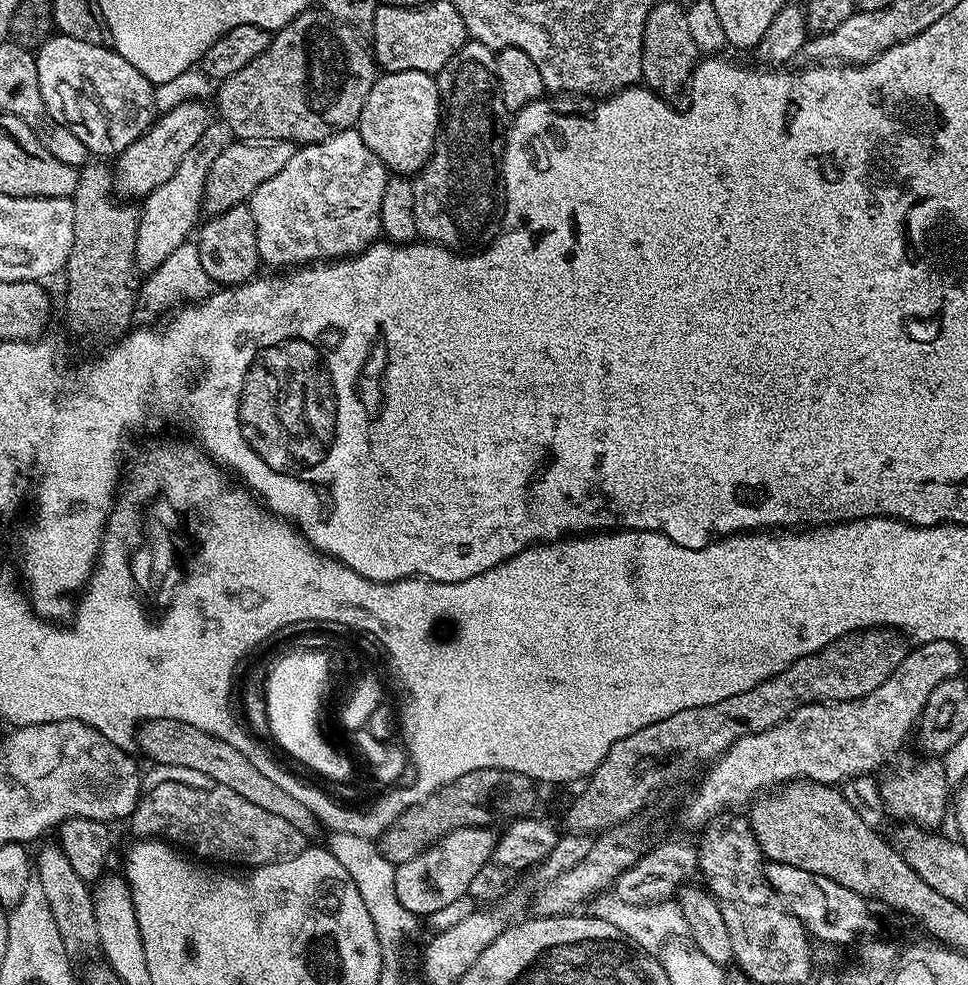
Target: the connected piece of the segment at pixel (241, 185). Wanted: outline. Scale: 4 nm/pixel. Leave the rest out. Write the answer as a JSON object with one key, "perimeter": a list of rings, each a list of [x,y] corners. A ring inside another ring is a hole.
{"perimeter":[[[236,140],[218,154],[214,166],[210,166],[210,174],[204,191],[203,211],[208,214],[225,212],[234,206],[251,201],[254,190],[262,186],[262,182],[270,182],[278,170],[284,169],[286,162],[294,158],[297,145],[290,140]]]}

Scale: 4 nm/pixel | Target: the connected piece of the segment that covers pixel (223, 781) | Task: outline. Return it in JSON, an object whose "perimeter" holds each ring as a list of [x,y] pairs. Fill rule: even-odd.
{"perimeter":[[[154,719],[145,721],[137,729],[137,747],[152,760],[165,764],[168,768],[185,768],[188,772],[201,772],[205,781],[221,788],[234,790],[234,794],[242,794],[246,802],[254,802],[254,806],[262,806],[269,814],[278,818],[286,818],[290,826],[294,826],[305,838],[312,838],[318,829],[316,815],[312,809],[302,806],[298,798],[286,794],[281,788],[257,770],[254,762],[246,758],[237,748],[230,746],[221,736],[213,736],[210,732],[203,732],[201,728],[195,728],[191,723],[181,720]]]}

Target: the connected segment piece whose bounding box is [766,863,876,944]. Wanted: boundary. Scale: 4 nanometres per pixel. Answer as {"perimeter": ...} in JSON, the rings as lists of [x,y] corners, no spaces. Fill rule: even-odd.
{"perimeter":[[[769,863],[766,868],[768,881],[778,894],[790,906],[790,910],[804,923],[813,937],[836,944],[848,944],[855,936],[863,937],[875,926],[872,917],[873,905],[854,890],[846,890],[838,882],[826,878],[822,874],[810,874],[806,870],[798,870],[798,866]]]}

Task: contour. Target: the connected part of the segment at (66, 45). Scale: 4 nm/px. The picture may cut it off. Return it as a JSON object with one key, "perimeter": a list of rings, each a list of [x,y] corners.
{"perimeter":[[[52,34],[34,55],[38,66],[38,90],[42,90],[42,102],[46,102],[46,110],[50,110],[54,122],[66,126],[70,134],[75,134],[93,157],[115,158],[122,150],[126,150],[126,146],[130,146],[130,142],[151,128],[158,115],[155,87],[142,73],[134,70],[134,66],[130,66],[130,62],[126,62],[126,58],[122,58],[115,48]]]}

